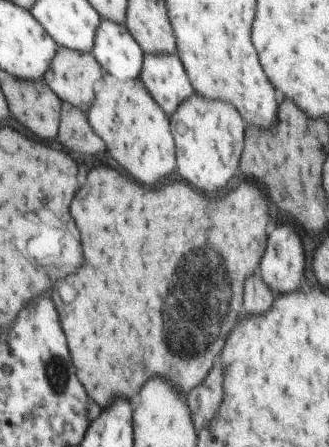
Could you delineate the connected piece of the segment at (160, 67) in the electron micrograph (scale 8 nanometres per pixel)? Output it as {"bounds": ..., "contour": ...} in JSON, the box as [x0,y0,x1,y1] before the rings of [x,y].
{"bounds":[140,53,192,115],"contour":[[[176,53],[148,54],[143,59],[140,83],[166,115],[192,93],[188,76]]]}

